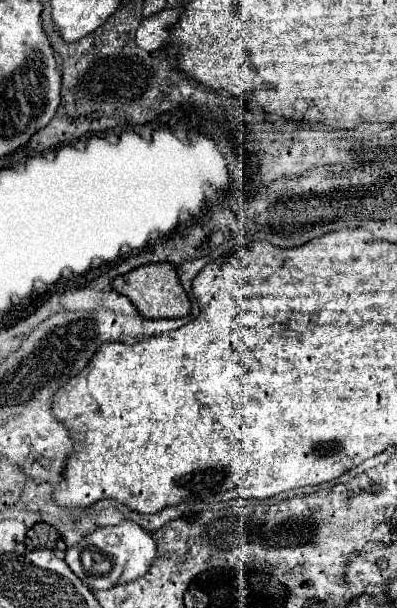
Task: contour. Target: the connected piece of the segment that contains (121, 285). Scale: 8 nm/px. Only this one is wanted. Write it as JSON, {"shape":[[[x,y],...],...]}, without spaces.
{"shape":[[[152,263],[132,269],[112,281],[112,289],[120,295],[132,299],[138,313],[146,319],[172,319],[172,317],[186,317],[190,311],[190,299],[184,287],[178,281],[176,269],[170,263]]]}

